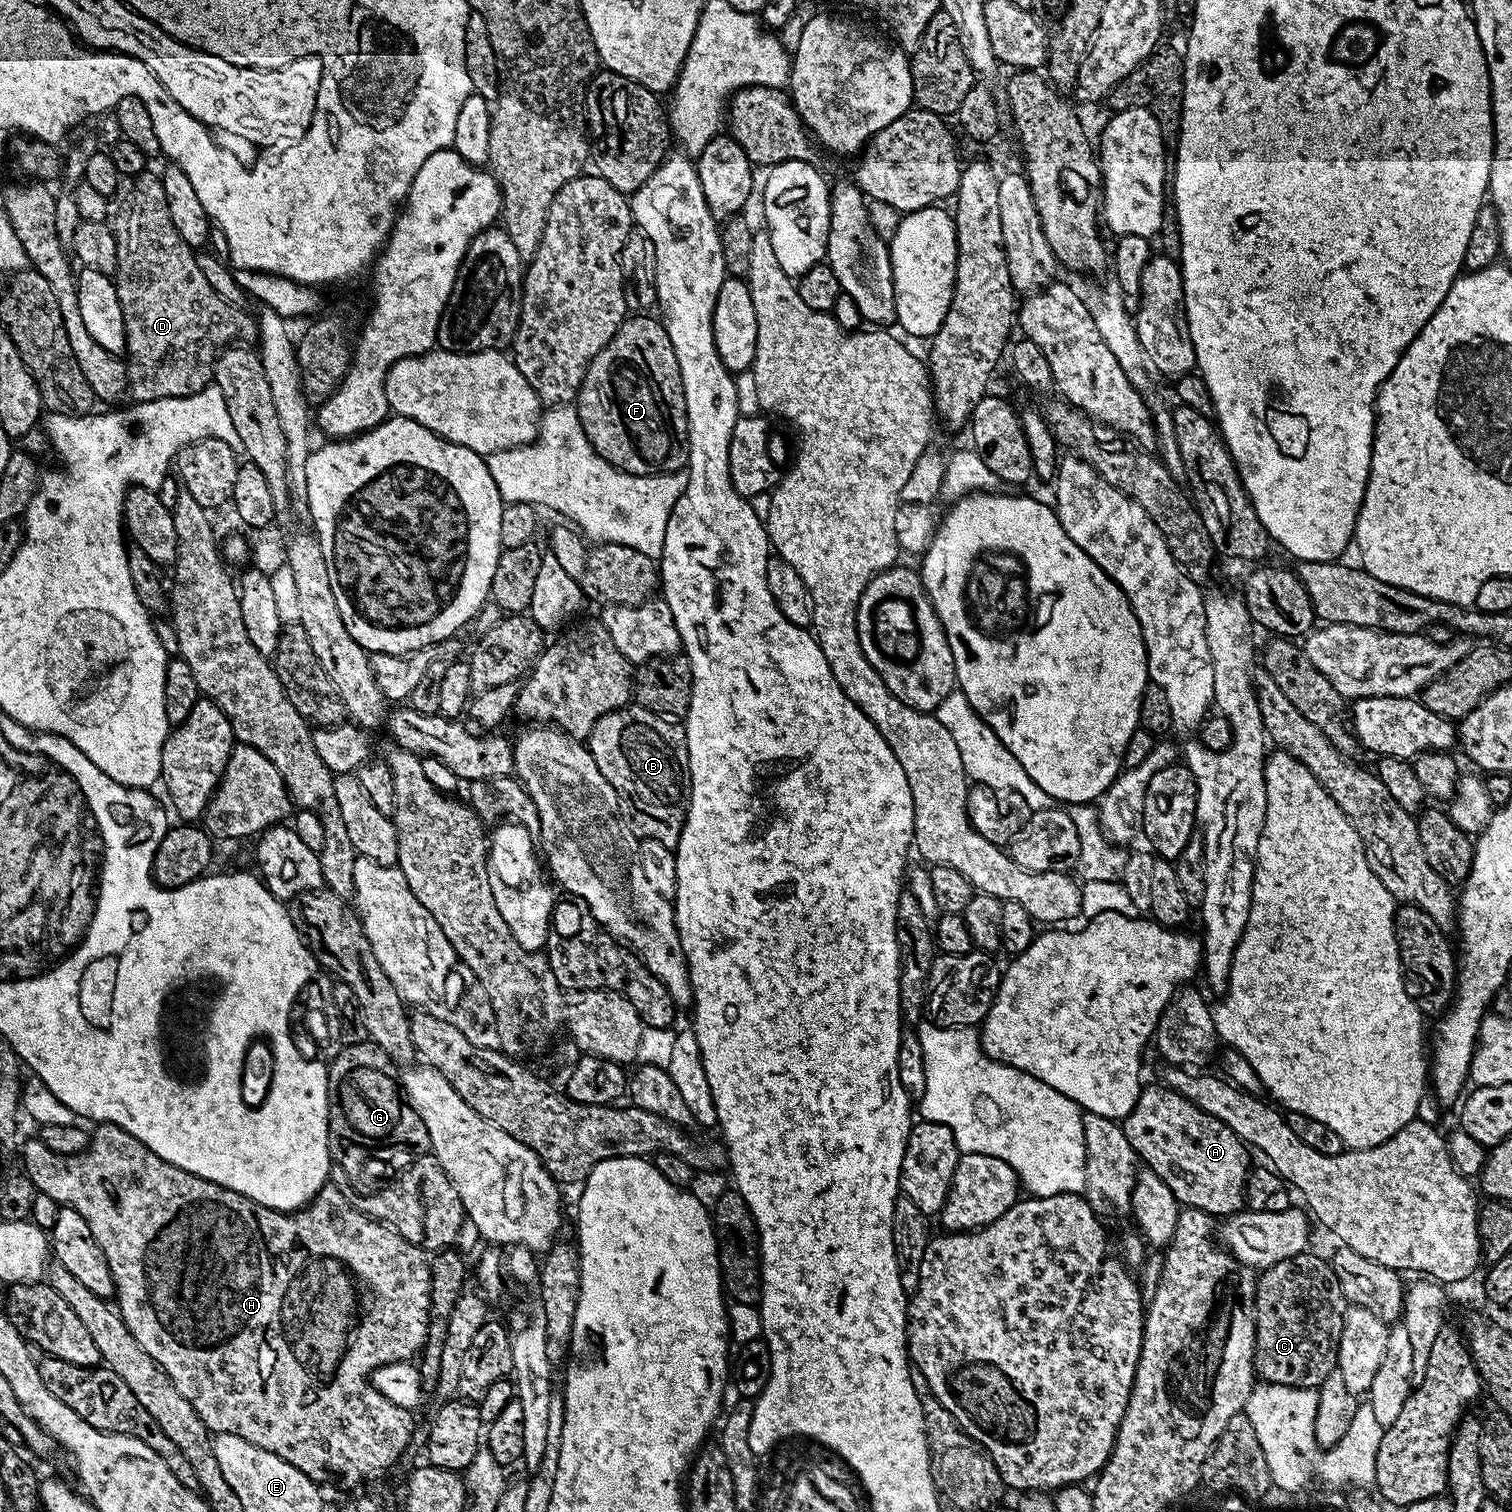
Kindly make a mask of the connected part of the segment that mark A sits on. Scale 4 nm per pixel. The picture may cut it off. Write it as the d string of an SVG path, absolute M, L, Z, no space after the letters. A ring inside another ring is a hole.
M1157 1082L1141 1087L1134 1110L1122 1122L1125 1138L1141 1161L1162 1178L1162 1182L1173 1191L1174 1198L1181 1205L1197 1208L1213 1218L1239 1213L1246 1204L1246 1185L1250 1179L1248 1172L1249 1149L1244 1141L1230 1130L1228 1124L1206 1114L1194 1102L1190 1102L1173 1088Z

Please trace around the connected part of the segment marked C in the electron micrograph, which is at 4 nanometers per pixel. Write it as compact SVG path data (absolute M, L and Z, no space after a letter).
M1312 1250L1299 1252L1294 1258L1286 1258L1282 1262L1278 1262L1274 1266L1263 1269L1259 1273L1256 1282L1256 1349L1254 1350L1254 1358L1252 1366L1255 1375L1266 1384L1281 1384L1282 1386L1290 1386L1291 1388L1314 1388L1319 1389L1322 1381L1337 1371L1336 1359L1338 1358L1338 1342L1342 1338L1342 1322L1344 1321L1344 1310L1346 1301L1342 1294L1342 1286L1338 1282L1338 1278L1334 1274L1331 1263L1327 1259L1324 1260L1320 1256L1315 1256Z

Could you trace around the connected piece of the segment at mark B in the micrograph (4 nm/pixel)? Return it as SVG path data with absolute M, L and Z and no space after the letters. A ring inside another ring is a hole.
M633 703L602 718L588 736L586 746L592 752L602 778L614 786L626 805L626 819L640 840L662 842L675 849L688 813L688 743L683 727L675 719L660 716Z

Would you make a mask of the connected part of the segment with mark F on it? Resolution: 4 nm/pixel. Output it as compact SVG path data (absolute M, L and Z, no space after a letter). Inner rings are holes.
M632 314L620 324L620 329L610 338L610 342L588 363L586 374L576 393L574 407L582 422L582 430L586 438L594 446L594 450L603 460L610 462L620 472L628 472L631 476L659 476L665 472L678 472L688 462L688 419L686 418L686 402L682 390L682 378L678 370L678 358L674 358L674 346L670 346L670 334L666 334L663 323L652 314Z

